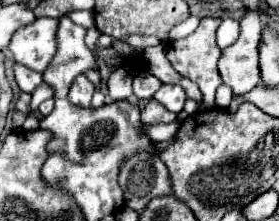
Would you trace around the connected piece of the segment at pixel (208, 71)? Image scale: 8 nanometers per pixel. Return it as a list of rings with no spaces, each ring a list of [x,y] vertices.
[[[206,17],[200,21],[198,29],[188,35],[186,39],[178,39],[178,41],[172,41],[166,49],[166,57],[168,57],[172,67],[182,77],[198,83],[202,95],[204,95],[204,103],[208,105],[214,105],[214,93],[216,89],[222,85],[222,79],[220,79],[220,73],[218,73],[218,59],[222,55],[220,47],[216,45],[216,31],[218,31],[218,23],[222,23],[220,19],[214,19],[214,17]]]

